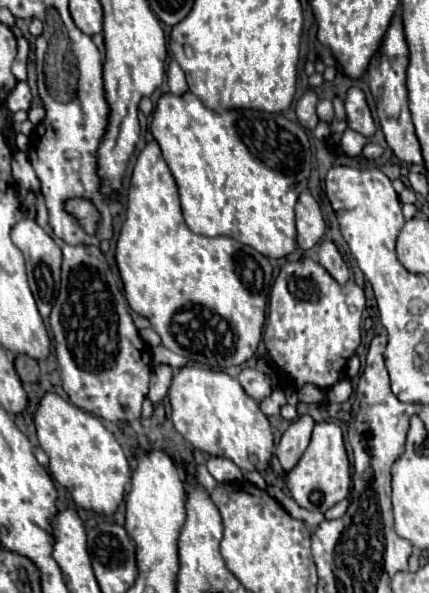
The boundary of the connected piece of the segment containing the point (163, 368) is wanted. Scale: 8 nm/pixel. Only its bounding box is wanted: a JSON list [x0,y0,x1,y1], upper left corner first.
[149,364,173,406]

